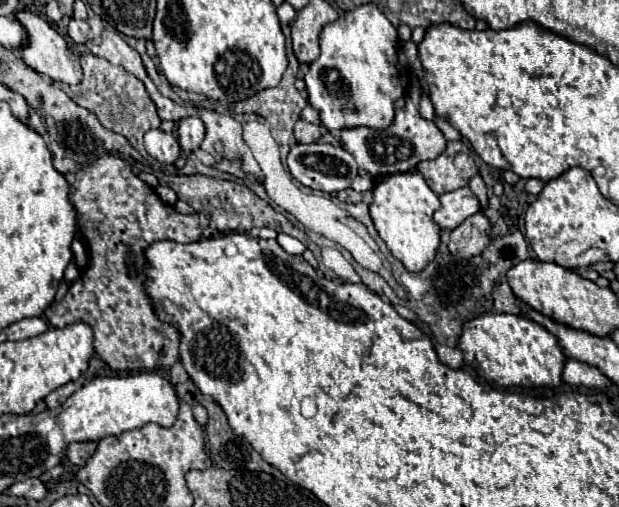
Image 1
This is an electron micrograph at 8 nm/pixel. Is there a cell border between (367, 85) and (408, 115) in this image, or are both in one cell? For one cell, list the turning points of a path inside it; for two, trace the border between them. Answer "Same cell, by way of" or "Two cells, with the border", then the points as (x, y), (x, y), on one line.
Two cells, with the border (337, 134), (342, 129), (359, 126), (371, 127), (372, 129), (388, 128), (394, 122), (395, 110)

